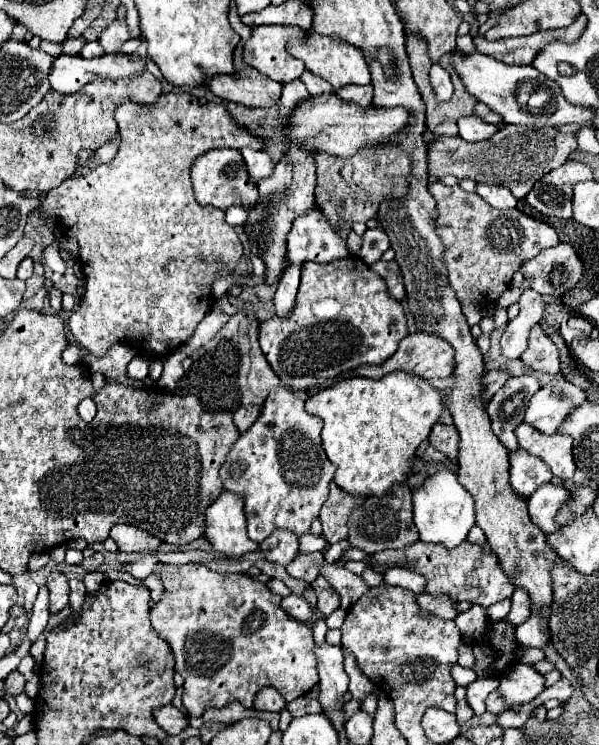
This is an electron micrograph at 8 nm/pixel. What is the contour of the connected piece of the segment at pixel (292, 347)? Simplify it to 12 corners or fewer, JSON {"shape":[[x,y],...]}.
{"shape":[[359,257],[303,263],[293,311],[259,325],[283,385],[381,365],[401,303]]}

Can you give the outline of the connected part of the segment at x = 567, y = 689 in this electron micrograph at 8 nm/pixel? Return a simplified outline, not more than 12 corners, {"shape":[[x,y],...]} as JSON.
{"shape":[[559,679],[535,699],[535,705],[547,699],[565,703],[573,695],[569,679]]}

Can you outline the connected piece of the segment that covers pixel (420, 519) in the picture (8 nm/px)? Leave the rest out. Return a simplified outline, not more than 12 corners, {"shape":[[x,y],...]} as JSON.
{"shape":[[443,463],[413,489],[421,541],[457,547],[473,497]]}

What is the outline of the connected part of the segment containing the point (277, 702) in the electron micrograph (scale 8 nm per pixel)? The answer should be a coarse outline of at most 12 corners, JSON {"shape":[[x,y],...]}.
{"shape":[[263,687],[255,697],[257,711],[277,711],[287,701],[273,687]]}

